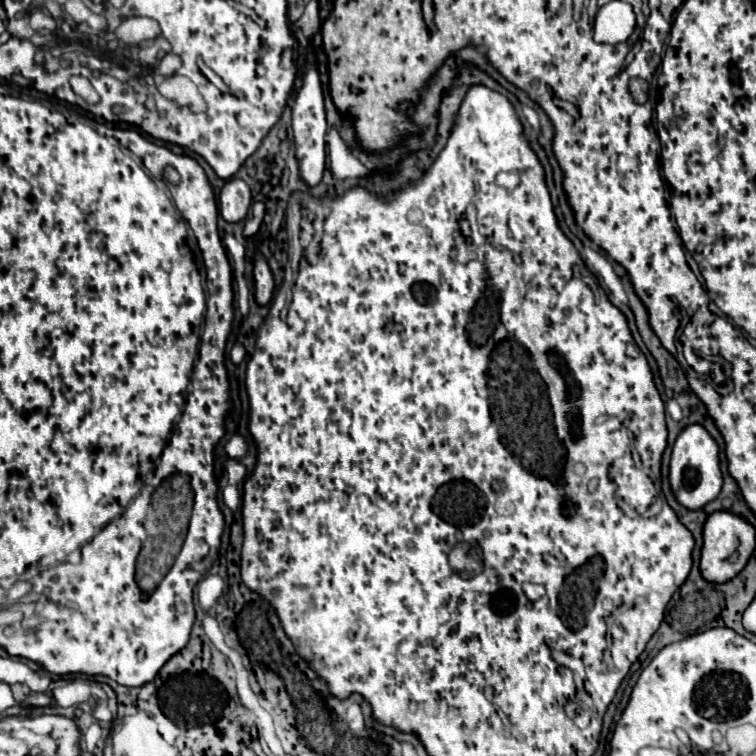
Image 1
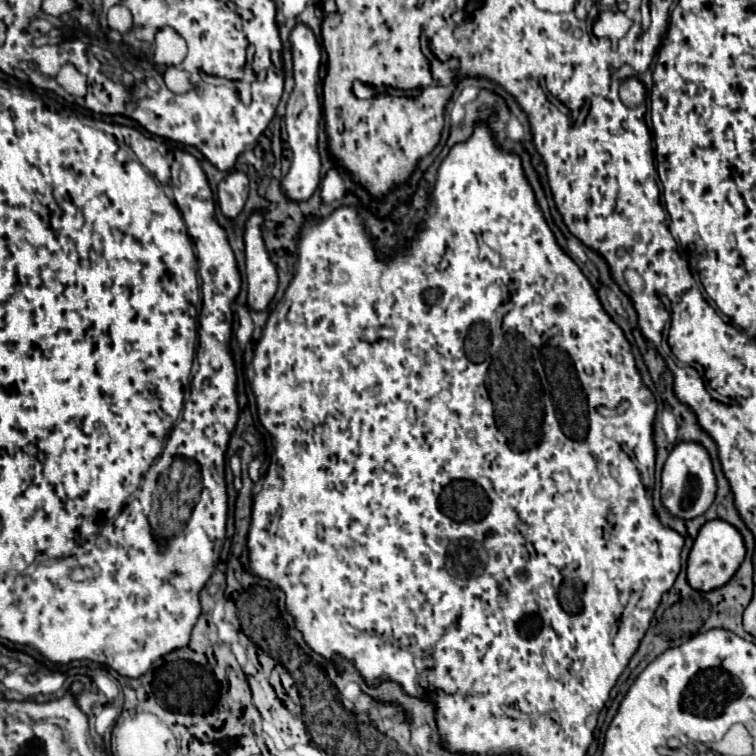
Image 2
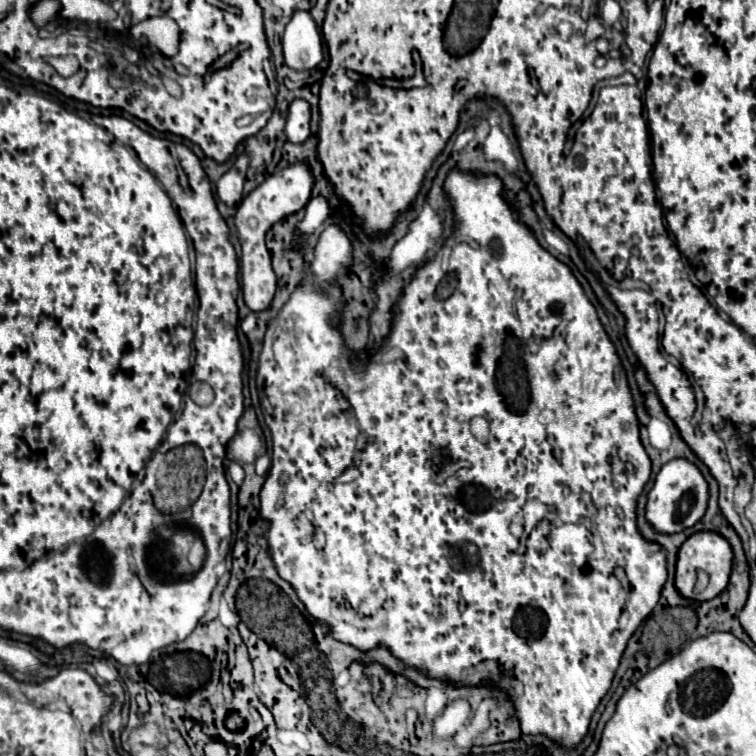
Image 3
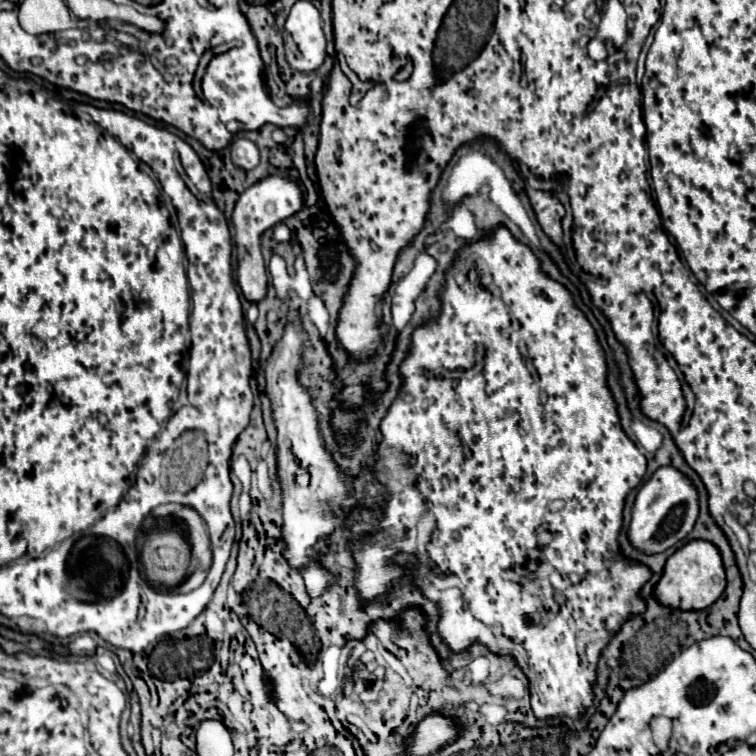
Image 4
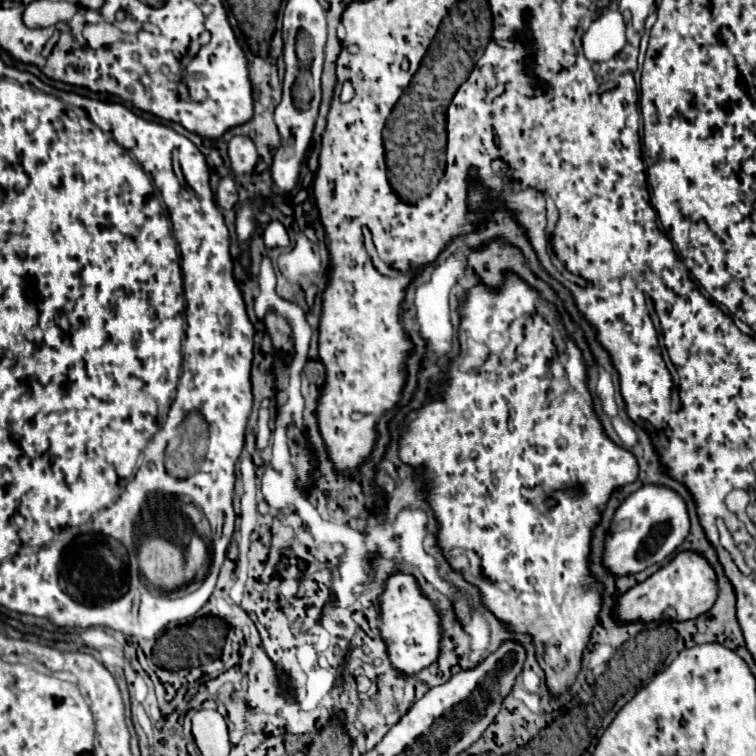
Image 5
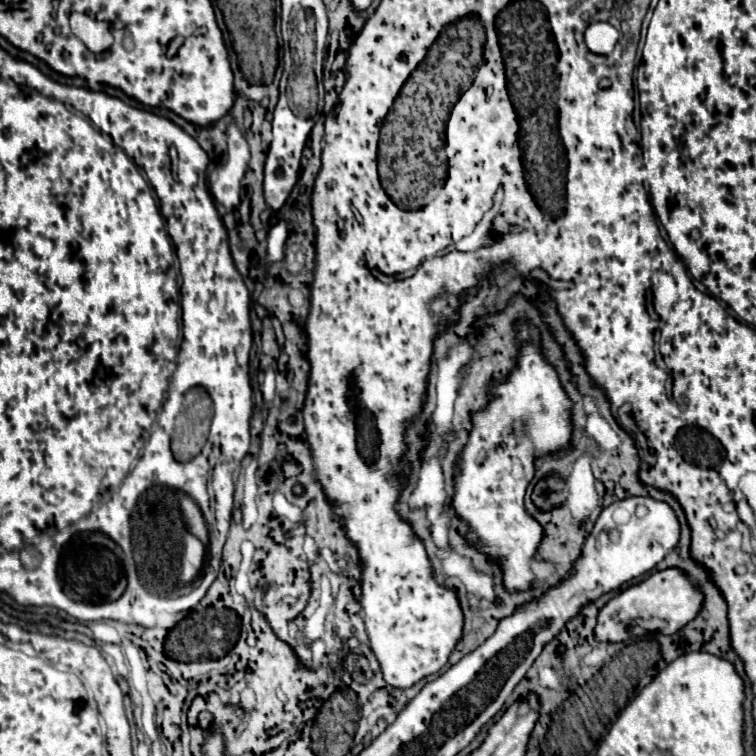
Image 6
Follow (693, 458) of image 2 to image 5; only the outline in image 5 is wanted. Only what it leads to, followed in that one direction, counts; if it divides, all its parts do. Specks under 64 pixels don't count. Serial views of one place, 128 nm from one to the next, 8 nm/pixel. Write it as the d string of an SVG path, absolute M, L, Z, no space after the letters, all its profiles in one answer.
M644 484L630 494L614 514L610 536L606 540L604 566L618 576L636 574L670 556L688 536L690 518L684 498L662 484Z

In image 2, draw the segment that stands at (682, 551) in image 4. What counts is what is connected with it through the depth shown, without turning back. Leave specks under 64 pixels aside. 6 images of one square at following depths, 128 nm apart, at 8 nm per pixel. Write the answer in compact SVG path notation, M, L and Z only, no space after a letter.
M708 520L696 540L694 540L694 546L690 550L690 558L688 558L688 582L692 588L696 590L702 590L702 592L710 592L714 588L720 588L724 586L736 572L736 568L740 568L742 560L746 556L746 544L744 544L744 538L740 536L740 532L728 524L726 520Z

